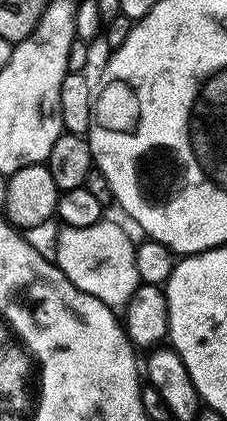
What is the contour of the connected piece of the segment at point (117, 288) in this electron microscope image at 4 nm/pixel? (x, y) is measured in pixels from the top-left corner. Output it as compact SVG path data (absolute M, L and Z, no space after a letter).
M103 219L90 226L61 226L56 239L54 261L67 279L115 311L123 310L140 286L136 243L114 219Z

